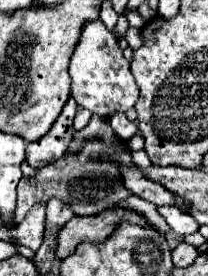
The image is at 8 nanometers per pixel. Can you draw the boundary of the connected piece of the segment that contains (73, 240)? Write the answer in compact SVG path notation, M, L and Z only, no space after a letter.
M109 209L107 213L99 213L95 217L73 217L67 221L67 225L57 235L57 257L65 259L75 253L79 243L101 243L105 241L113 229L129 221L133 225L145 225L147 229L153 229L151 223L133 209Z

